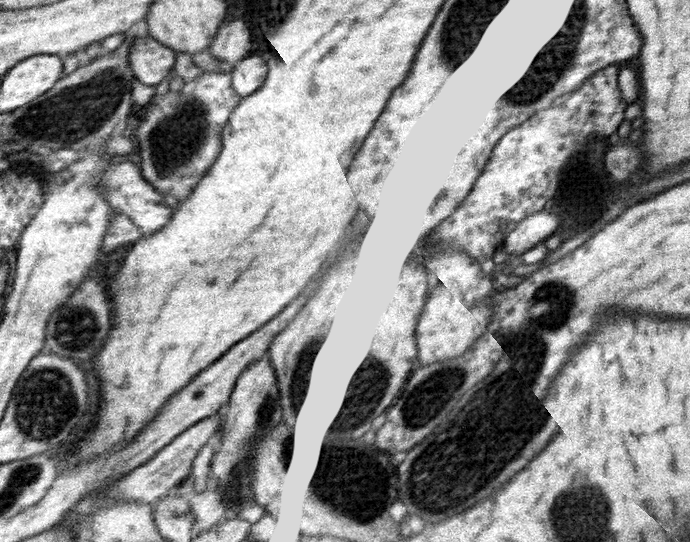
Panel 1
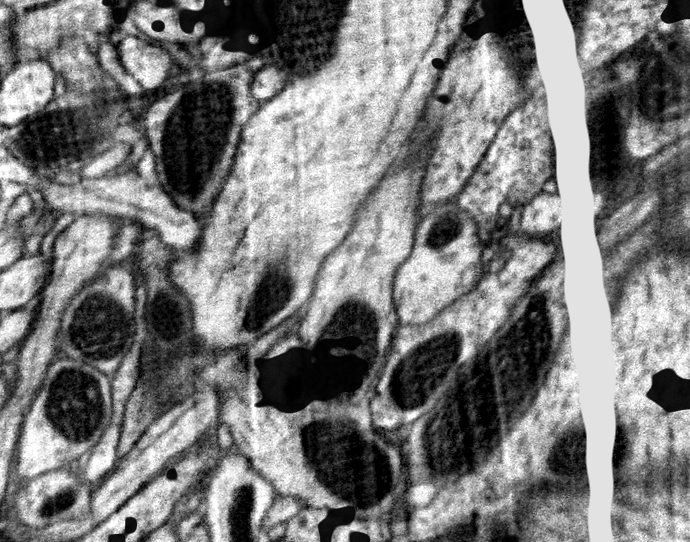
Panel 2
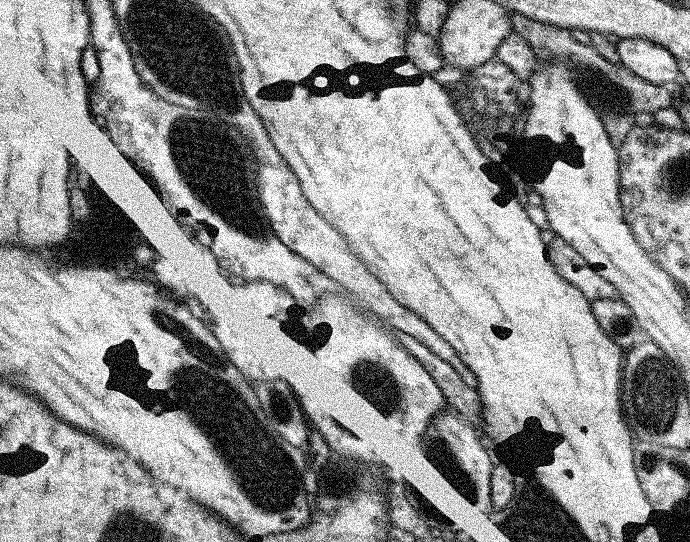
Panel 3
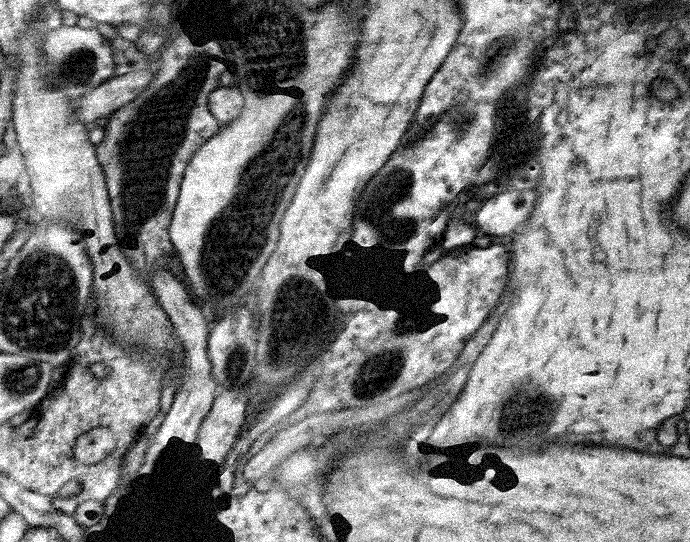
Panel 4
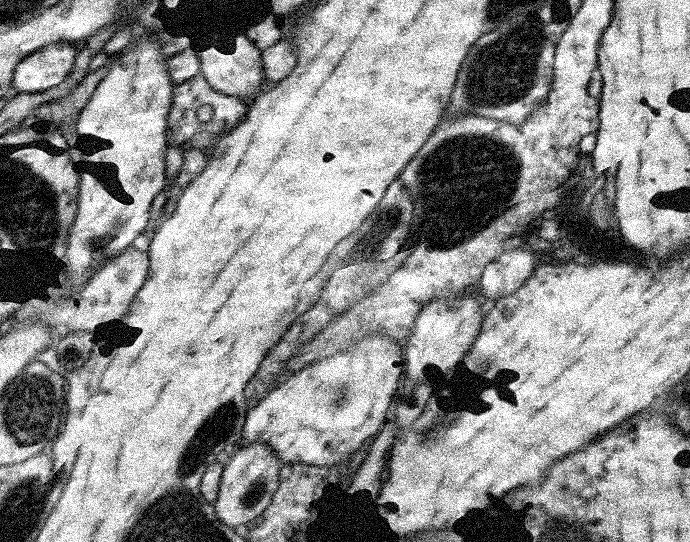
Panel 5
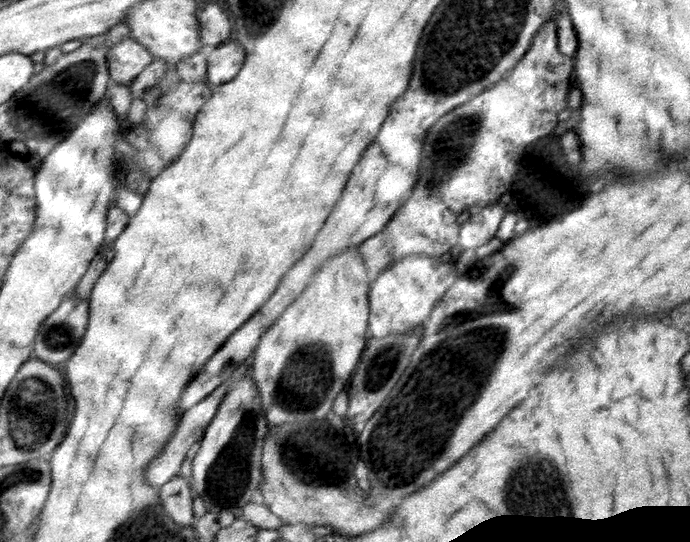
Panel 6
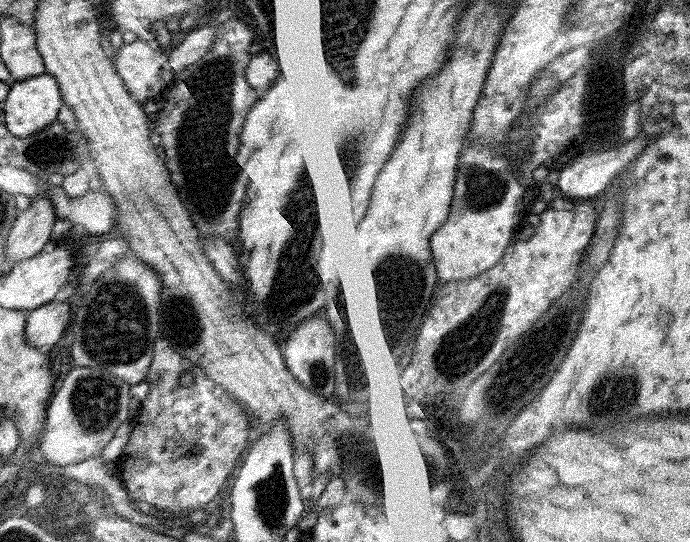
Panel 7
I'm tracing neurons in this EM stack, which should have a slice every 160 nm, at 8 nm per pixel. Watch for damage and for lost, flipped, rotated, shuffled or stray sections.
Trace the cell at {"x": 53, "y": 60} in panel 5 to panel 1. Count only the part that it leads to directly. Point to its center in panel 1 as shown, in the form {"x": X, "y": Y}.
{"x": 32, "y": 78}

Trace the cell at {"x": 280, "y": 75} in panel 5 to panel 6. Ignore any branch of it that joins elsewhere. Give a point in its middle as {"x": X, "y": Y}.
{"x": 225, "y": 63}

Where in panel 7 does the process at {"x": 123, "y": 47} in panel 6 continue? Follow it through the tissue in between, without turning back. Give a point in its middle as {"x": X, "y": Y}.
{"x": 146, "y": 73}

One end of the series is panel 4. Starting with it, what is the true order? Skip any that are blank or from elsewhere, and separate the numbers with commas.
4, 7, 2, 1, 6, 3, 5

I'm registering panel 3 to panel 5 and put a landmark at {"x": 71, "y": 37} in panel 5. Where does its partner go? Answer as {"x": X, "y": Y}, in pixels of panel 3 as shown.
{"x": 614, "y": 22}

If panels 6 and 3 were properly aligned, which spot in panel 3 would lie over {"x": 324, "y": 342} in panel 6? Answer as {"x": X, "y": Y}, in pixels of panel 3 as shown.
{"x": 353, "y": 344}

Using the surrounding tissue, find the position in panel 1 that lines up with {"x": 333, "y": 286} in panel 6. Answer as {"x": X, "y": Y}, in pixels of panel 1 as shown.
{"x": 388, "y": 321}

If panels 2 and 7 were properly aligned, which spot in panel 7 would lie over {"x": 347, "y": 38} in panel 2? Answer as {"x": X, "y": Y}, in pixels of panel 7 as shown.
{"x": 373, "y": 14}

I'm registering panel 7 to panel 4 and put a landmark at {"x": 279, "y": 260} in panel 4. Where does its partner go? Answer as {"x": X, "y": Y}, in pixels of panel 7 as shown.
{"x": 373, "y": 223}

